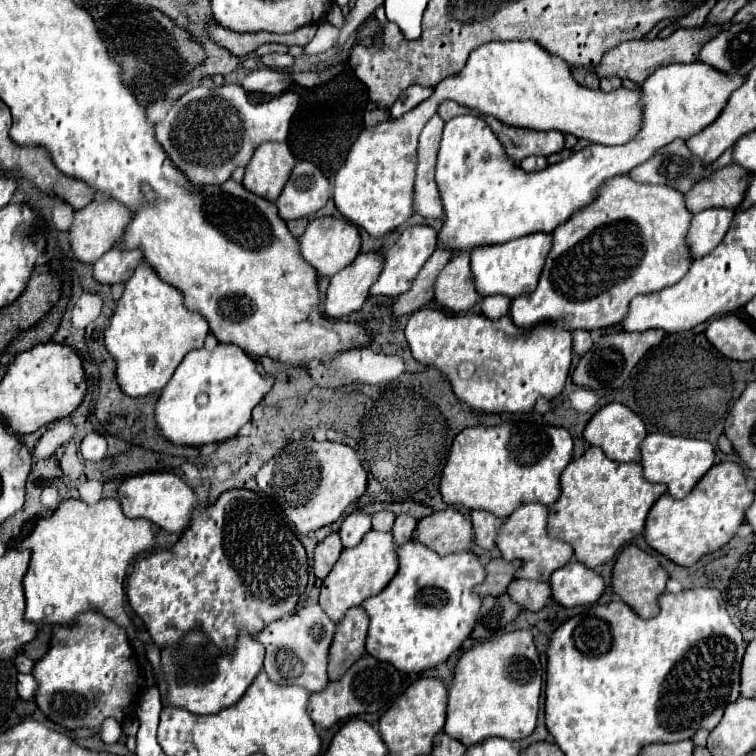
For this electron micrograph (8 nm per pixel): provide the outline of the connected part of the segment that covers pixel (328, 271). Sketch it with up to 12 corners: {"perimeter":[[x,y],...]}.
{"perimeter":[[311,220],[299,238],[317,276],[333,276],[359,254],[357,226]]}

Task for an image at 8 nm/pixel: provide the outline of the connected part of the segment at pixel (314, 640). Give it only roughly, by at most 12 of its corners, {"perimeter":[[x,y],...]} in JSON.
{"perimeter":[[317,604],[269,624],[265,672],[321,692],[335,622]]}

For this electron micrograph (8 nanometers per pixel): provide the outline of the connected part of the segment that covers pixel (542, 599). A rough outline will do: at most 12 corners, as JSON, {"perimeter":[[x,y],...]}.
{"perimeter":[[513,580],[507,594],[521,608],[539,612],[551,600],[551,586]]}

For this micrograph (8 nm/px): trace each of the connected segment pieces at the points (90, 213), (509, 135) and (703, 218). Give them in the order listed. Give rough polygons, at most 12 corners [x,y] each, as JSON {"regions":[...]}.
{"regions":[[[115,200],[77,210],[69,228],[73,256],[95,264],[131,220]],[[483,116],[513,164],[565,148],[563,132],[535,132]],[[709,208],[693,216],[687,232],[691,260],[723,240],[733,214]]]}

